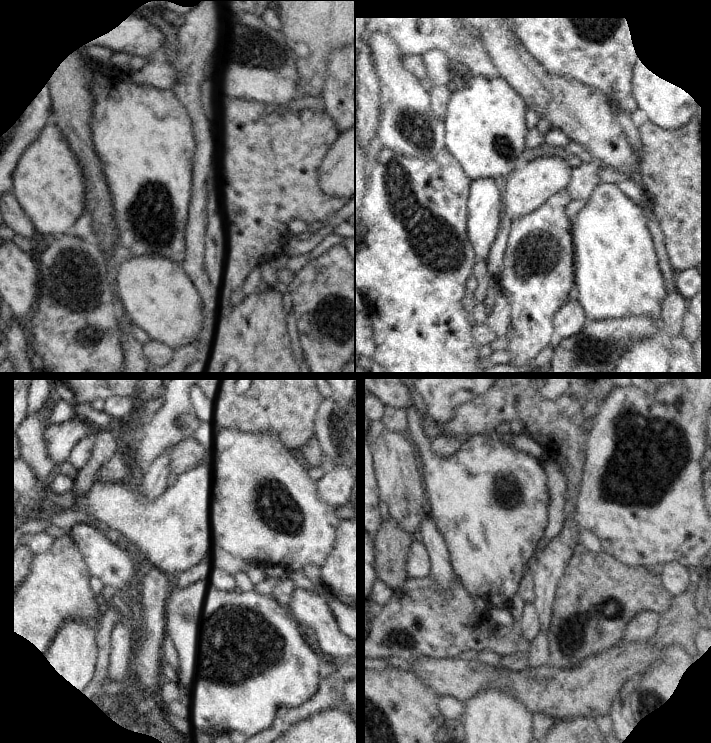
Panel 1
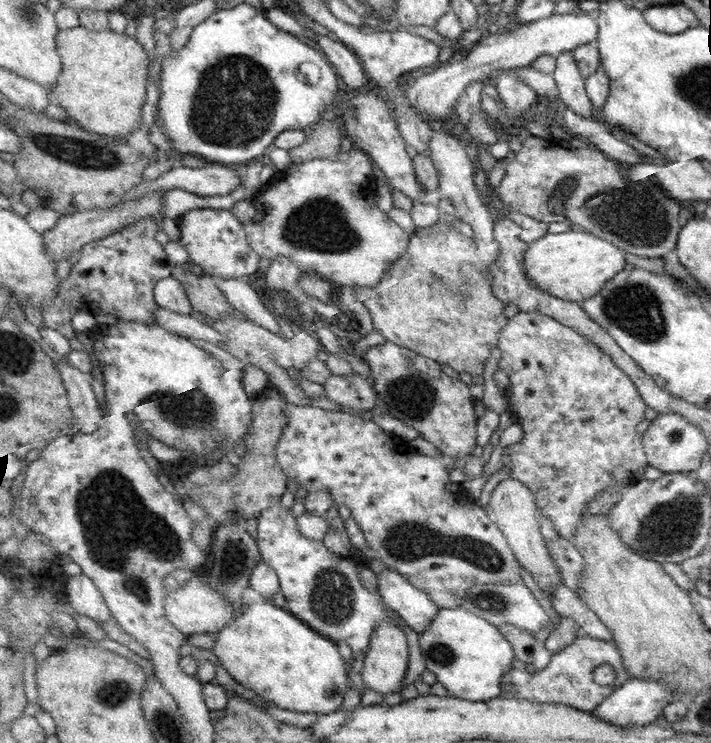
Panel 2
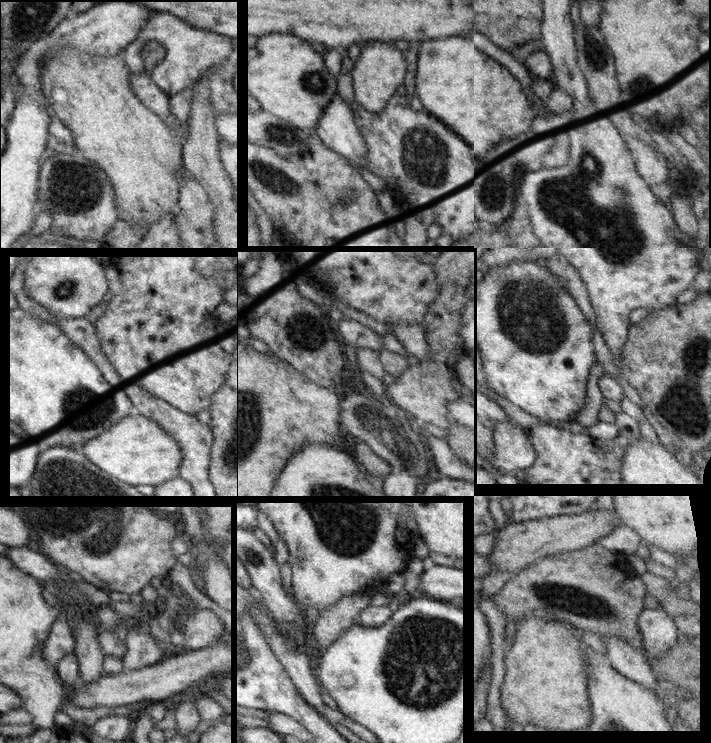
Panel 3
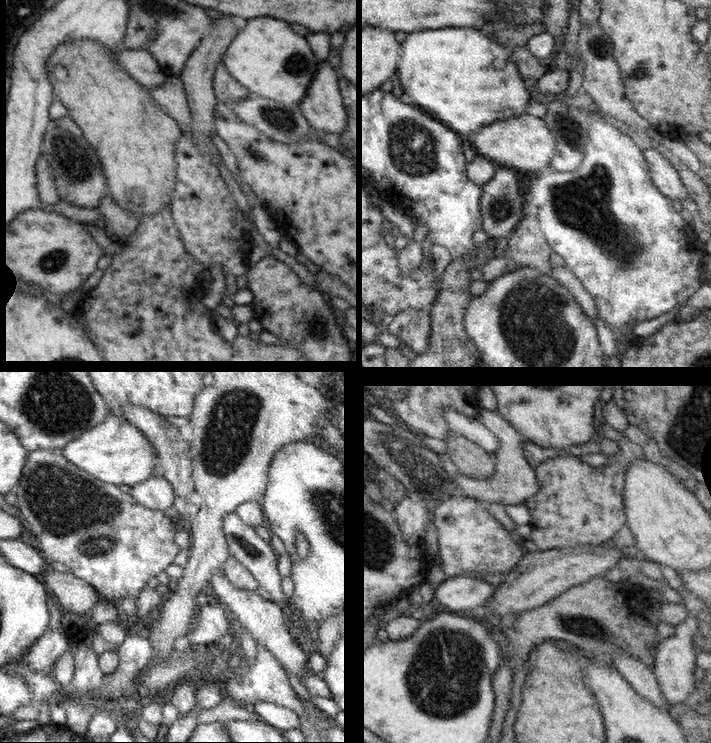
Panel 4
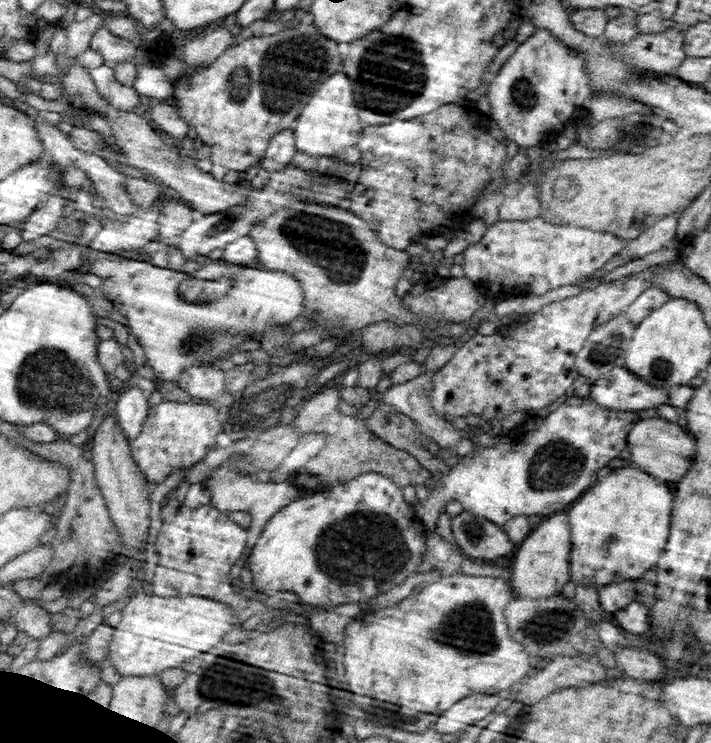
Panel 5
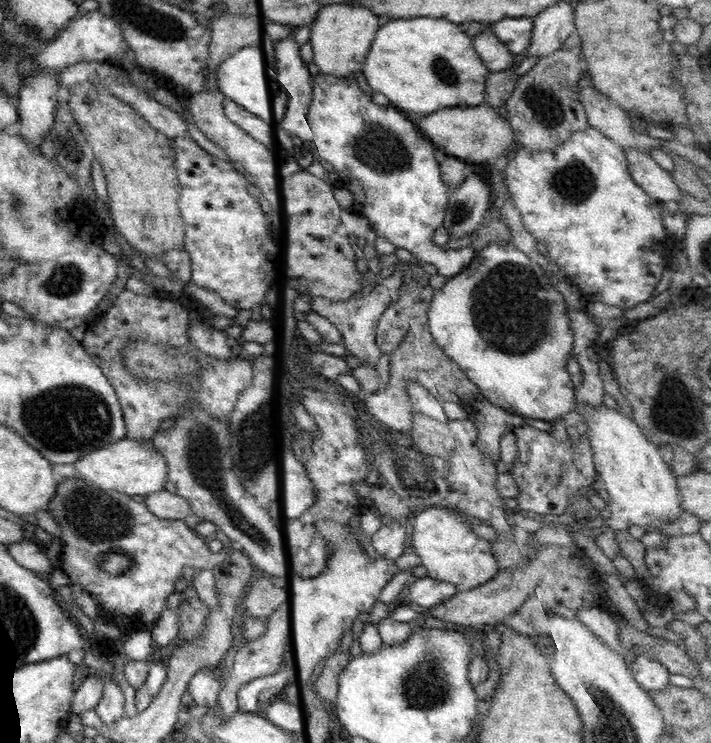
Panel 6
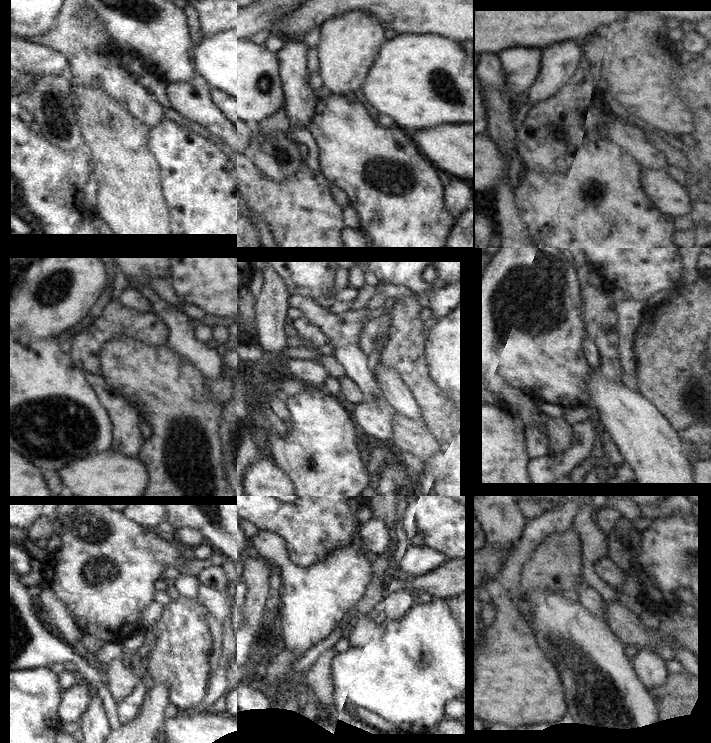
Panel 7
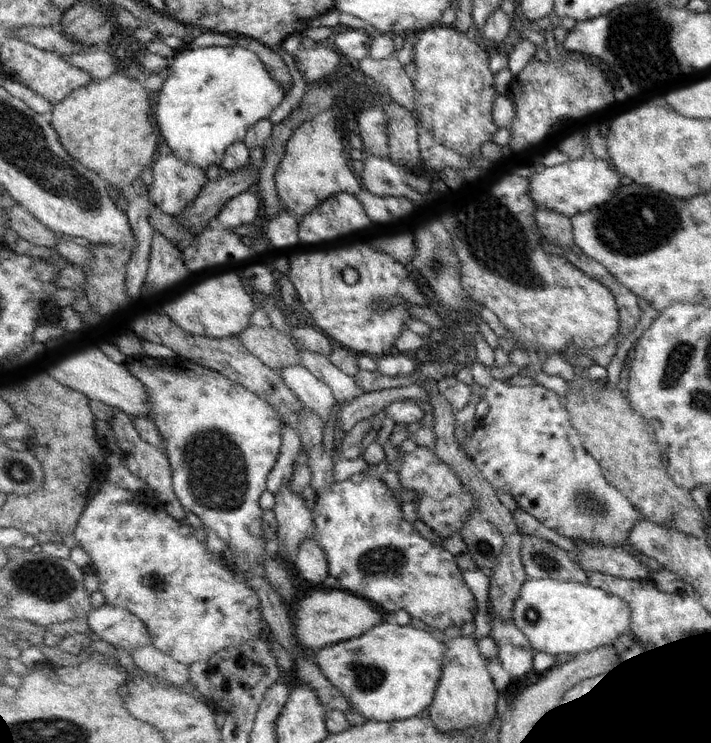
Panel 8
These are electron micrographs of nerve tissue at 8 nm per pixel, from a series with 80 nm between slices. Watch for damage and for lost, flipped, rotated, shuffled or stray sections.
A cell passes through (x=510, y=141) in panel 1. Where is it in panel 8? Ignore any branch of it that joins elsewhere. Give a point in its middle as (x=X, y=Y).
(x=562, y=617)

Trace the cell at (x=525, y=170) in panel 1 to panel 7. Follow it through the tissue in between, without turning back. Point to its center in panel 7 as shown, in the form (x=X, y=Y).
(x=348, y=44)

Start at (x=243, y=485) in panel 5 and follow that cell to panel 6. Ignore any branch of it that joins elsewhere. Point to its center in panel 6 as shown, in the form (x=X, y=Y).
(x=492, y=422)

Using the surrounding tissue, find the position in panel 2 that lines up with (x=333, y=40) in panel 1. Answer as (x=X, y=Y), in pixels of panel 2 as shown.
(x=612, y=591)

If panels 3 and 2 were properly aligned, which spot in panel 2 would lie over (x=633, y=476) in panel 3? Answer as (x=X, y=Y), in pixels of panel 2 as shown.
(x=56, y=282)

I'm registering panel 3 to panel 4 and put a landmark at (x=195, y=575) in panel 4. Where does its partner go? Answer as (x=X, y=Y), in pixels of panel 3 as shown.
(x=196, y=579)

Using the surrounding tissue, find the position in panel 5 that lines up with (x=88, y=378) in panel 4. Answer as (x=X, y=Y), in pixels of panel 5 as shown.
(x=406, y=121)

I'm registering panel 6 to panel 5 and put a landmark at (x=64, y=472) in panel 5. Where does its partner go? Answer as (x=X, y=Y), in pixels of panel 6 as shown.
(x=517, y=645)

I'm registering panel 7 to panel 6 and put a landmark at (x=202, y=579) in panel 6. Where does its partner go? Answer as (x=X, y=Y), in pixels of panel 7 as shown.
(x=190, y=587)

